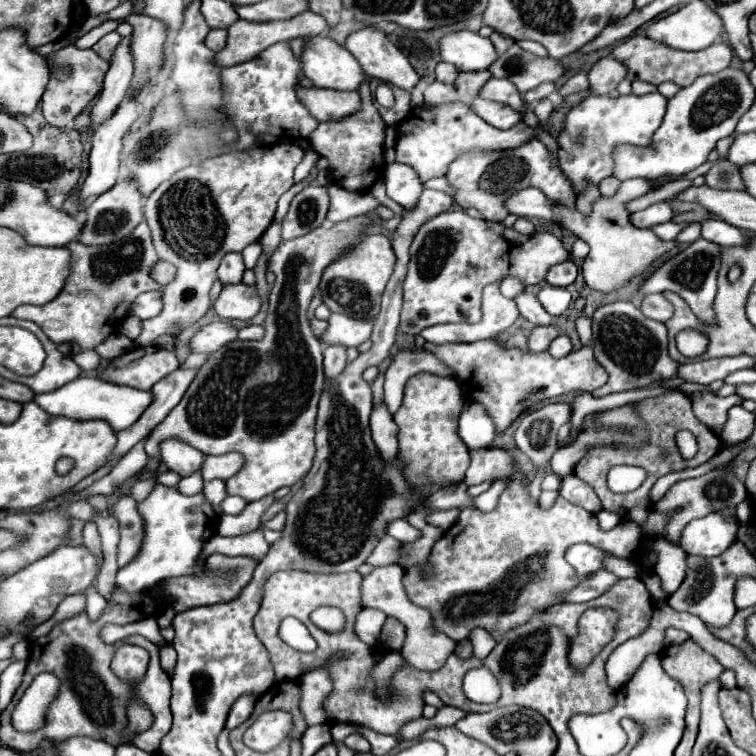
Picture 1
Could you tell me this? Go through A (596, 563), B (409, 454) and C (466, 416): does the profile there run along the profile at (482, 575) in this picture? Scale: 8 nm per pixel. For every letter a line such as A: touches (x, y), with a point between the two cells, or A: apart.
A: touches (581, 543)
B: touches (469, 463)
C: touches (480, 447)

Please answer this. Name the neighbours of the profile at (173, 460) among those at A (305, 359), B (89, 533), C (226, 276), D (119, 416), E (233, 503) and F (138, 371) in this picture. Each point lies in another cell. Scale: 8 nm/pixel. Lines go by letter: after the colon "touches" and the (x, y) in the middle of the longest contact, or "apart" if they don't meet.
A: touches (183, 442)
B: apart
C: apart
D: apart
E: apart
F: apart

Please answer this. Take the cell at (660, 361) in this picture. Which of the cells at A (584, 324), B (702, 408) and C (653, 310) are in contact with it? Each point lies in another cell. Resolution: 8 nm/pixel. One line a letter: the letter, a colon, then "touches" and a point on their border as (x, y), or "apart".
A: touches (591, 332)
B: apart
C: touches (650, 317)

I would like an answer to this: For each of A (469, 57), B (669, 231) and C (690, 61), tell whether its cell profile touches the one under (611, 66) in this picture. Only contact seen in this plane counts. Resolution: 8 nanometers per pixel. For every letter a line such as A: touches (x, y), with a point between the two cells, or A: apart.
A: apart
B: apart
C: touches (620, 62)

